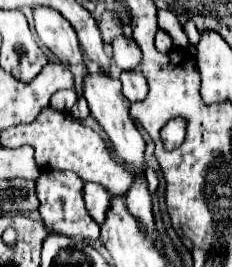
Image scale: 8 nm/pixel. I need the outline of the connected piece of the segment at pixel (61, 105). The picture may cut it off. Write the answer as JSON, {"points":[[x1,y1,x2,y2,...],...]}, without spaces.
{"points":[[60,90,50,99,50,106,61,112,69,111,76,103,78,96,74,90]]}

